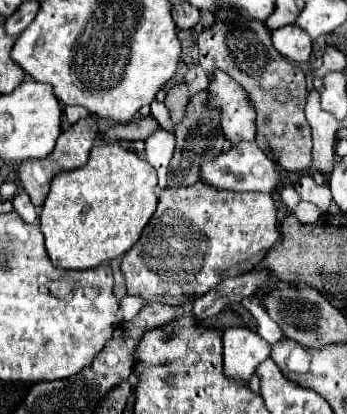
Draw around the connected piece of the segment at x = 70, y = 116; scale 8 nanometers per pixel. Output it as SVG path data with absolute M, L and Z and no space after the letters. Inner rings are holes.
M64 107L64 117L66 117L66 121L72 125L72 123L76 123L78 119L82 119L82 117L88 117L90 113L84 109L84 107Z

